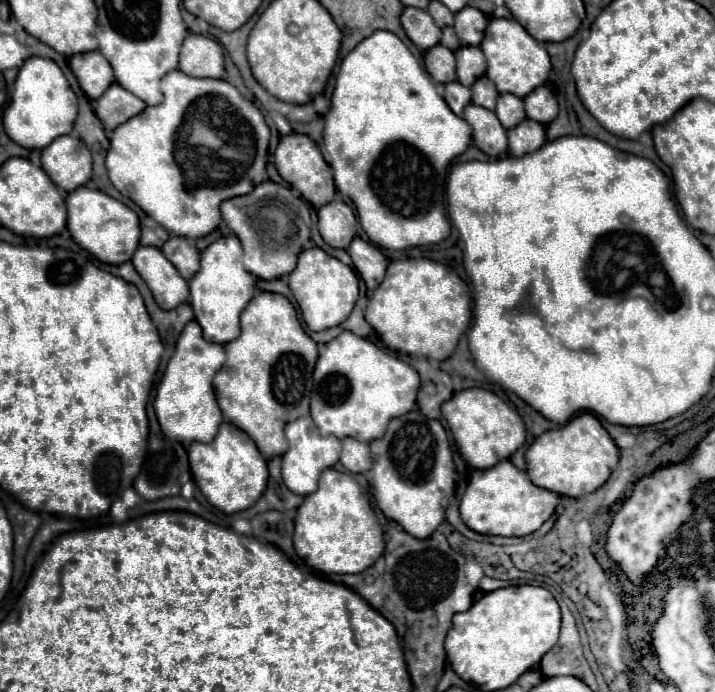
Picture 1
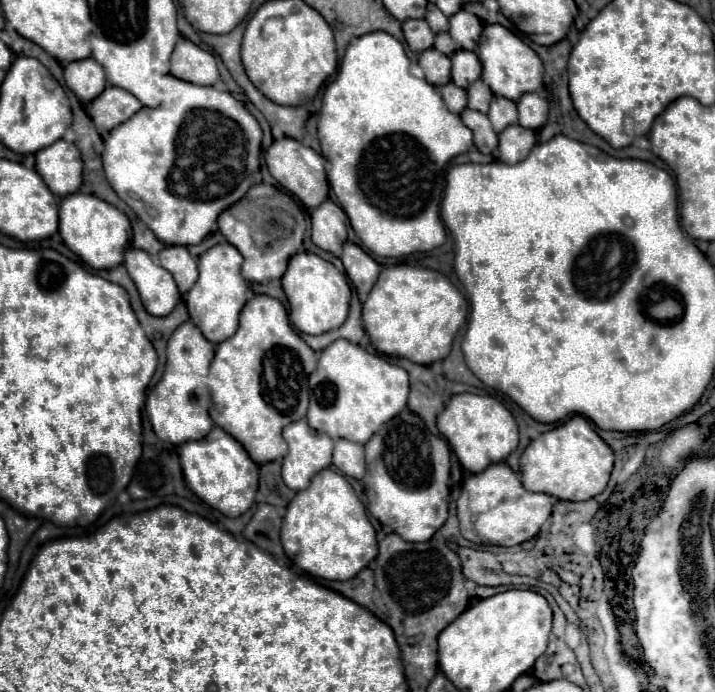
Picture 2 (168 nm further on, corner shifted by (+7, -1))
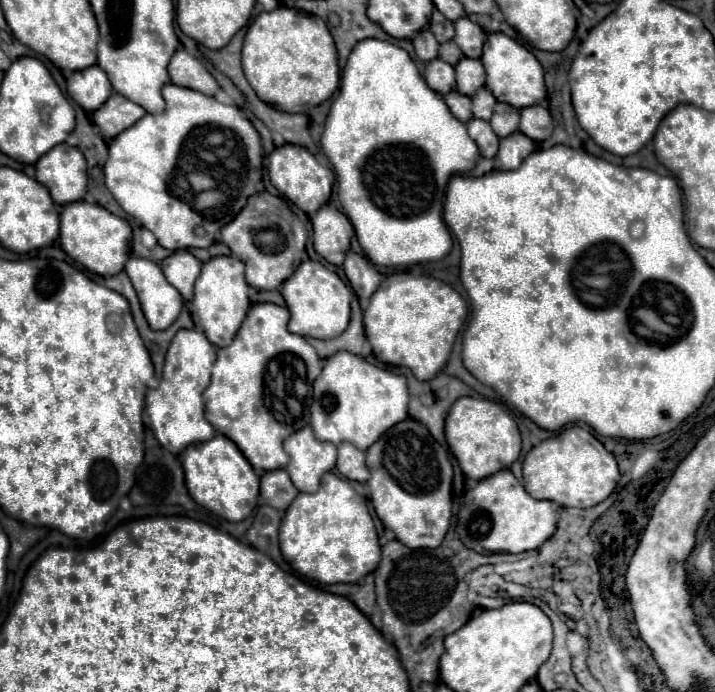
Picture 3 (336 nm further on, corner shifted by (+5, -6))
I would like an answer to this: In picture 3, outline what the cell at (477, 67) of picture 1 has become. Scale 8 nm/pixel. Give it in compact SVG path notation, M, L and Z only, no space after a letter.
M461 58L459 64L455 66L455 72L457 72L457 90L461 94L473 96L475 90L479 90L485 84L485 70L481 60Z

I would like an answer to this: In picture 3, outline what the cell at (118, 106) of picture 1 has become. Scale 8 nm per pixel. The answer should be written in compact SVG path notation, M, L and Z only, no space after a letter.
M111 94L111 98L93 112L93 122L101 130L103 140L109 142L117 134L133 126L139 118L143 118L143 114L145 110L139 104L123 98L121 94Z

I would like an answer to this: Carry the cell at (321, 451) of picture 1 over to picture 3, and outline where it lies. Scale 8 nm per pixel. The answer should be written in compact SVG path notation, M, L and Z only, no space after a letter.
M311 426L297 430L283 442L285 452L289 454L287 472L291 474L291 482L299 492L317 492L319 480L325 472L333 470L337 448L331 442L319 442L313 436Z

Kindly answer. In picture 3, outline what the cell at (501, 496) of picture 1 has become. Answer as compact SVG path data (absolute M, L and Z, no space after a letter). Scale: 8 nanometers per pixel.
M499 470L489 478L479 480L467 490L463 504L457 514L457 532L463 544L475 552L511 552L519 554L525 550L539 548L547 538L553 536L557 526L557 508L549 500L531 498L523 484L509 470Z

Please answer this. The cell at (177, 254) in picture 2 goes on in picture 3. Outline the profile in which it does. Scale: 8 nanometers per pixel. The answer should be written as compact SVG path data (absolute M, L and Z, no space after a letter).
M177 250L161 262L161 268L167 282L175 286L185 300L191 300L193 284L201 272L201 260L197 260L189 250Z

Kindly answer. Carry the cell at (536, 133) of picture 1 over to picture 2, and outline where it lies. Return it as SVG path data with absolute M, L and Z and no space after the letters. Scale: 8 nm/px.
M509 125L499 133L499 159L505 163L523 161L529 155L529 149L535 145L535 133L519 125Z

